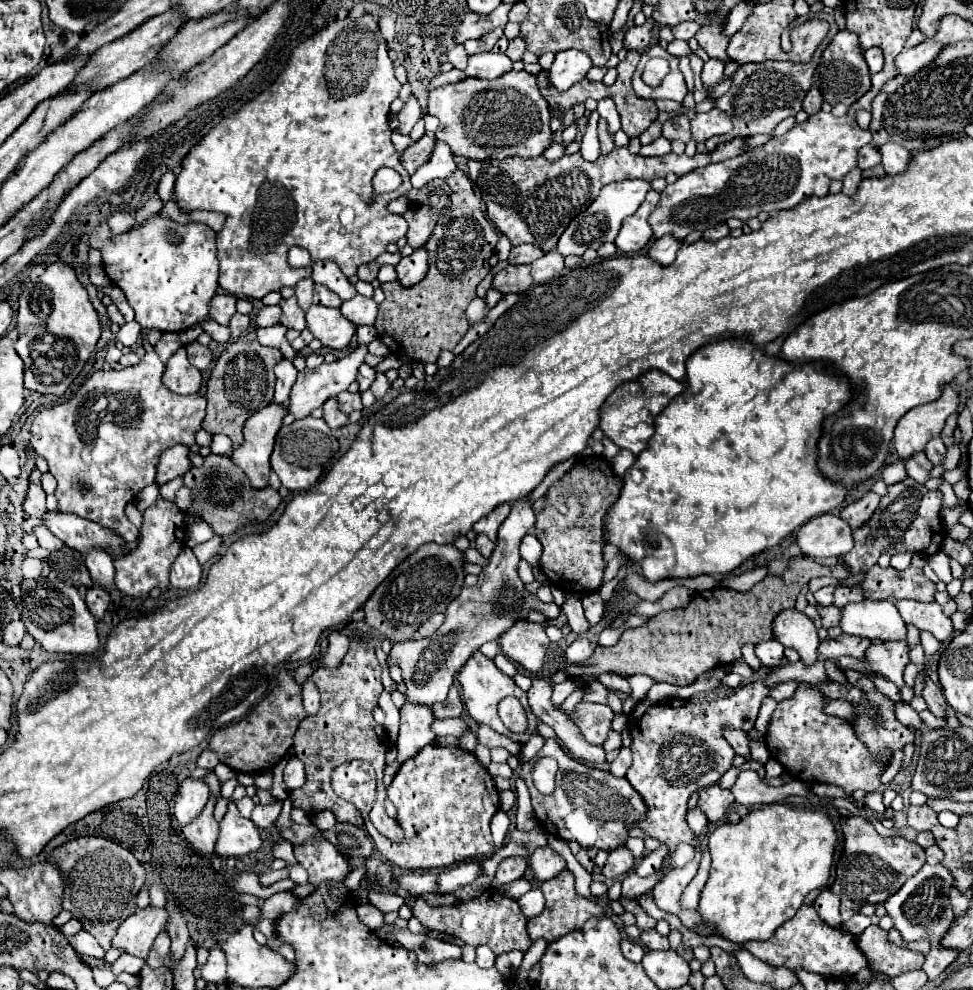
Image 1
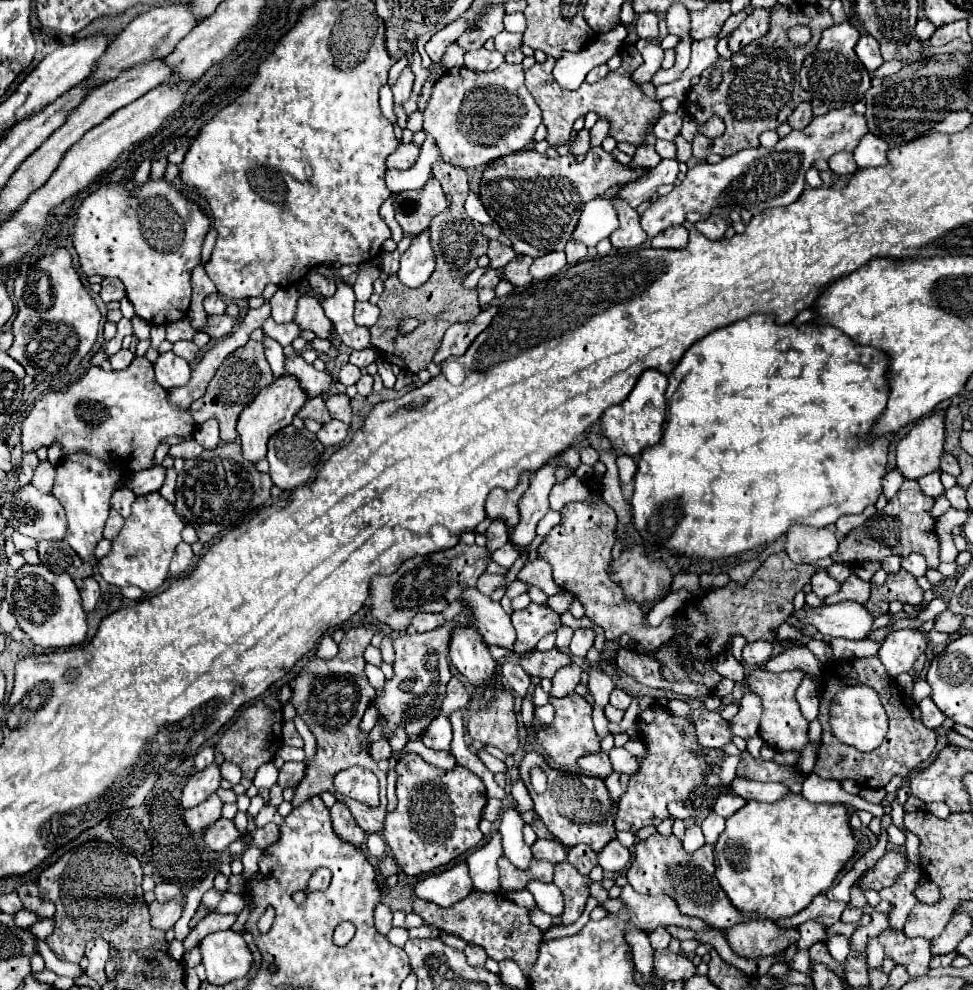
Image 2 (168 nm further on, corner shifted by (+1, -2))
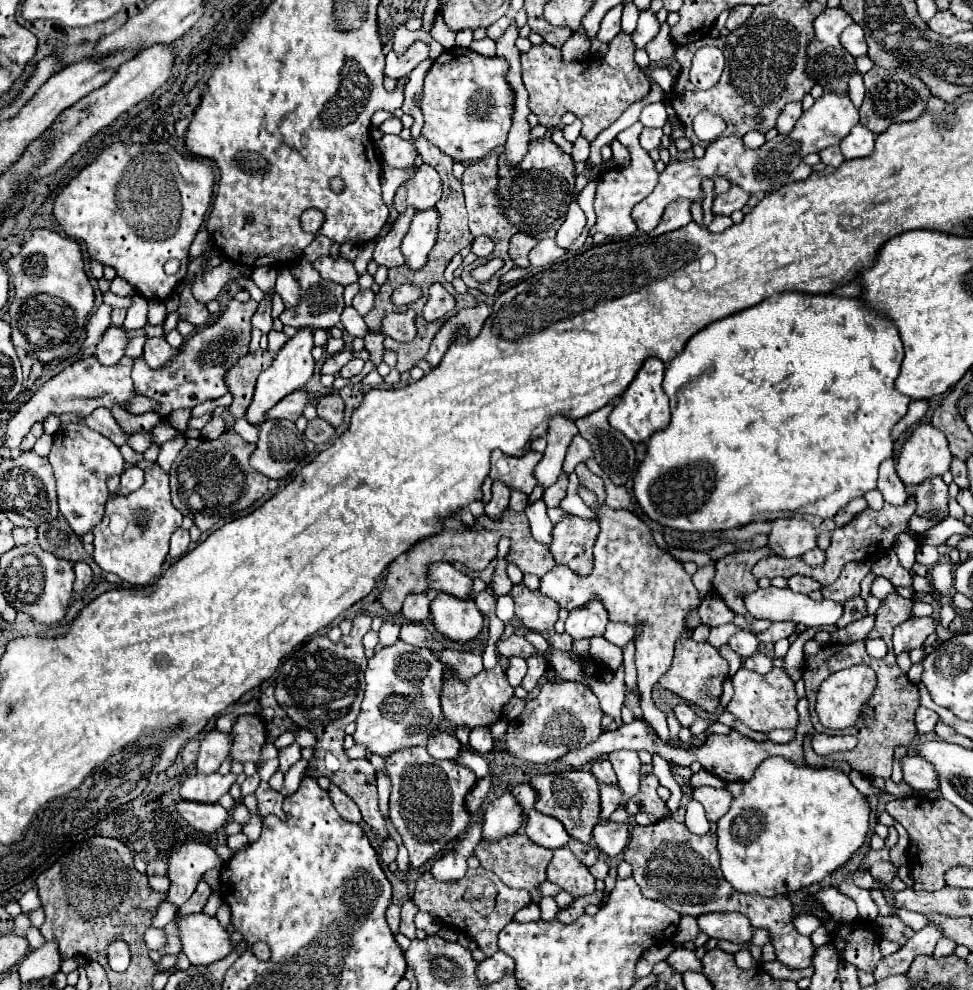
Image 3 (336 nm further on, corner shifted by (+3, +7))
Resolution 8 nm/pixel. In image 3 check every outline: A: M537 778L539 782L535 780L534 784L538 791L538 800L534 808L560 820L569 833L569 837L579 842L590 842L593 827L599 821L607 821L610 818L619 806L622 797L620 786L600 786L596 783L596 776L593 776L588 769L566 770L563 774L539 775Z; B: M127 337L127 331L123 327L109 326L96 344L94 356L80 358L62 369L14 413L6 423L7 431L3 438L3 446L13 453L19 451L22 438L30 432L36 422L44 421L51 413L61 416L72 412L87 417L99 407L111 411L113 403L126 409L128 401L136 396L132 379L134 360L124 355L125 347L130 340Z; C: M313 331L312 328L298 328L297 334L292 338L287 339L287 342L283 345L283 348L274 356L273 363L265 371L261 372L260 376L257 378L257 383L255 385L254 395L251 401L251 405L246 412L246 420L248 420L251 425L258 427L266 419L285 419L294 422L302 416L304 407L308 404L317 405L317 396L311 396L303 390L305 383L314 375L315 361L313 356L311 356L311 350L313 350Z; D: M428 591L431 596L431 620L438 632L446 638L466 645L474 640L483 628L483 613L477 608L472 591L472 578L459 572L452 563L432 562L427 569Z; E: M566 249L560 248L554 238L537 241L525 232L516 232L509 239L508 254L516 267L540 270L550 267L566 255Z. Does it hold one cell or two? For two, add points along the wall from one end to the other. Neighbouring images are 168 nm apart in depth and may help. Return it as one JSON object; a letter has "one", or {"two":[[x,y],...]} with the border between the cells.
{"A":{"two":[[601,786],[599,788],[600,820]]},"B":{"two":[[124,355],[112,365],[103,365],[93,356]]},"C":{"two":[[302,389],[299,388],[291,391],[279,399],[264,414],[266,418]]},"D":{"two":[[433,594],[441,590],[461,598],[473,597]]},"E":{"two":[[538,241],[527,254],[531,267]]}}

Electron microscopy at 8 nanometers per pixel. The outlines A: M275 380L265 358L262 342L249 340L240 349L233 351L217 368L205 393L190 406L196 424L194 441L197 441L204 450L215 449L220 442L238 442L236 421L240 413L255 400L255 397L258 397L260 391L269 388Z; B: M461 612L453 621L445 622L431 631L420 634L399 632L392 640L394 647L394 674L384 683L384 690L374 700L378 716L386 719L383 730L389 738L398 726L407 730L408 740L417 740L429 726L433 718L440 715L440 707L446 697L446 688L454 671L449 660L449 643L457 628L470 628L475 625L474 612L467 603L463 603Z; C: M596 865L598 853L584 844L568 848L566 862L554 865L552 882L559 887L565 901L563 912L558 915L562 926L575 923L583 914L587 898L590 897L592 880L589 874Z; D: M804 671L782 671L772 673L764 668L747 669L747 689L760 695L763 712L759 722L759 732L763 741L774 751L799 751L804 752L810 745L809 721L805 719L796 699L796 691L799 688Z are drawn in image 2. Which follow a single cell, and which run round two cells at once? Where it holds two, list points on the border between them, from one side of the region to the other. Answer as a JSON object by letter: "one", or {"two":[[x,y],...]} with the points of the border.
{"A":{"two":[[196,425],[213,417],[217,421],[221,441]]},"B":"one","C":{"two":[[566,862],[570,862],[582,874],[588,876]]},"D":"one"}

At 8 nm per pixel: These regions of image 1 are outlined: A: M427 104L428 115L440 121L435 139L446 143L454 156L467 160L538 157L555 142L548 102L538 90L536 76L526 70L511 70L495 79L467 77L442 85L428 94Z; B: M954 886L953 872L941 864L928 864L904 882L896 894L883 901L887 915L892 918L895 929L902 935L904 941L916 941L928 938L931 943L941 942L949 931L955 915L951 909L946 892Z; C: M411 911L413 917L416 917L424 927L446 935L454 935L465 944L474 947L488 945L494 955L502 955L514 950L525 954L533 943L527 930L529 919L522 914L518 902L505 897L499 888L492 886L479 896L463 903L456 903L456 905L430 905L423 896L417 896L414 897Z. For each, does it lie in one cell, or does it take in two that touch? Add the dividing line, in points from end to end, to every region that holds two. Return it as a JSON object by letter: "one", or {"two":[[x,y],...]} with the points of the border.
{"A":"one","B":"one","C":"one"}

